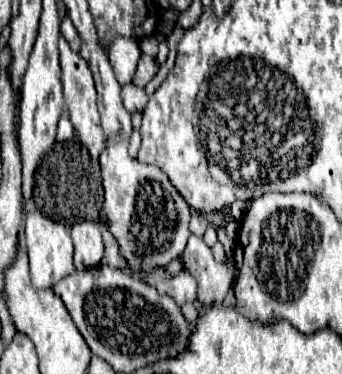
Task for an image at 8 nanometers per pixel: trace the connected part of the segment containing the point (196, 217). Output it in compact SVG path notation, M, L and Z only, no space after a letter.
M192 212L192 220L190 220L190 232L192 234L202 236L208 226L210 226L210 220L204 212Z

